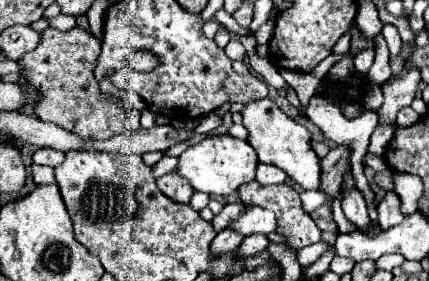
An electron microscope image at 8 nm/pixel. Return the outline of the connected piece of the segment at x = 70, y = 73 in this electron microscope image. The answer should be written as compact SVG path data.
M49 28L43 32L43 40L37 50L25 54L19 60L23 66L21 74L41 92L41 100L35 106L37 118L57 124L81 138L93 140L107 140L125 130L123 106L107 102L101 96L99 84L93 76L99 54L99 40L81 28L73 28L69 32Z

